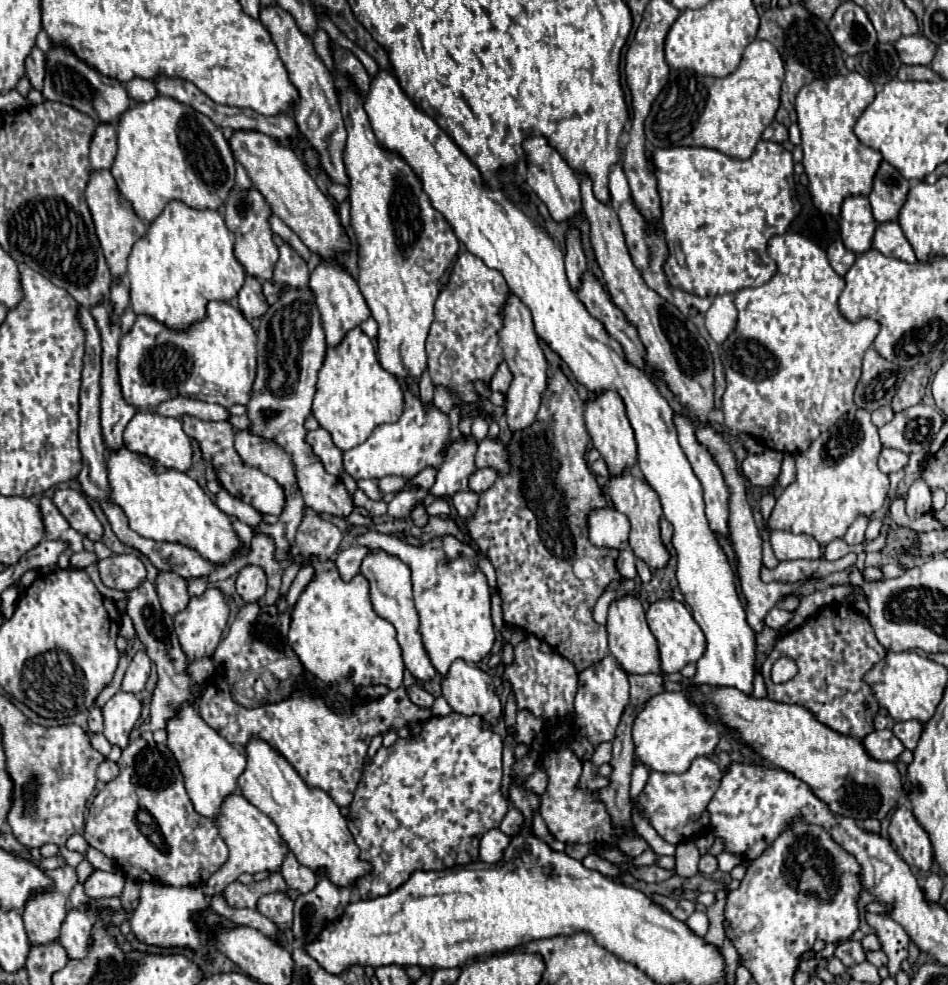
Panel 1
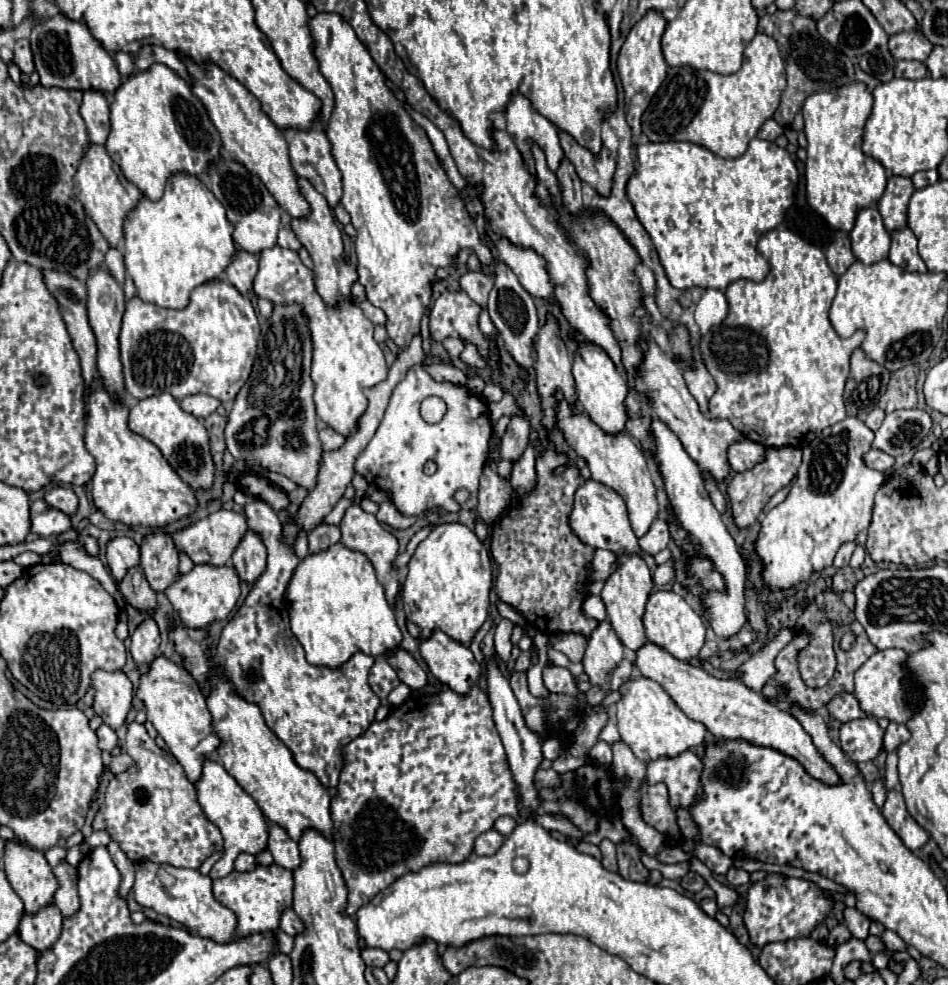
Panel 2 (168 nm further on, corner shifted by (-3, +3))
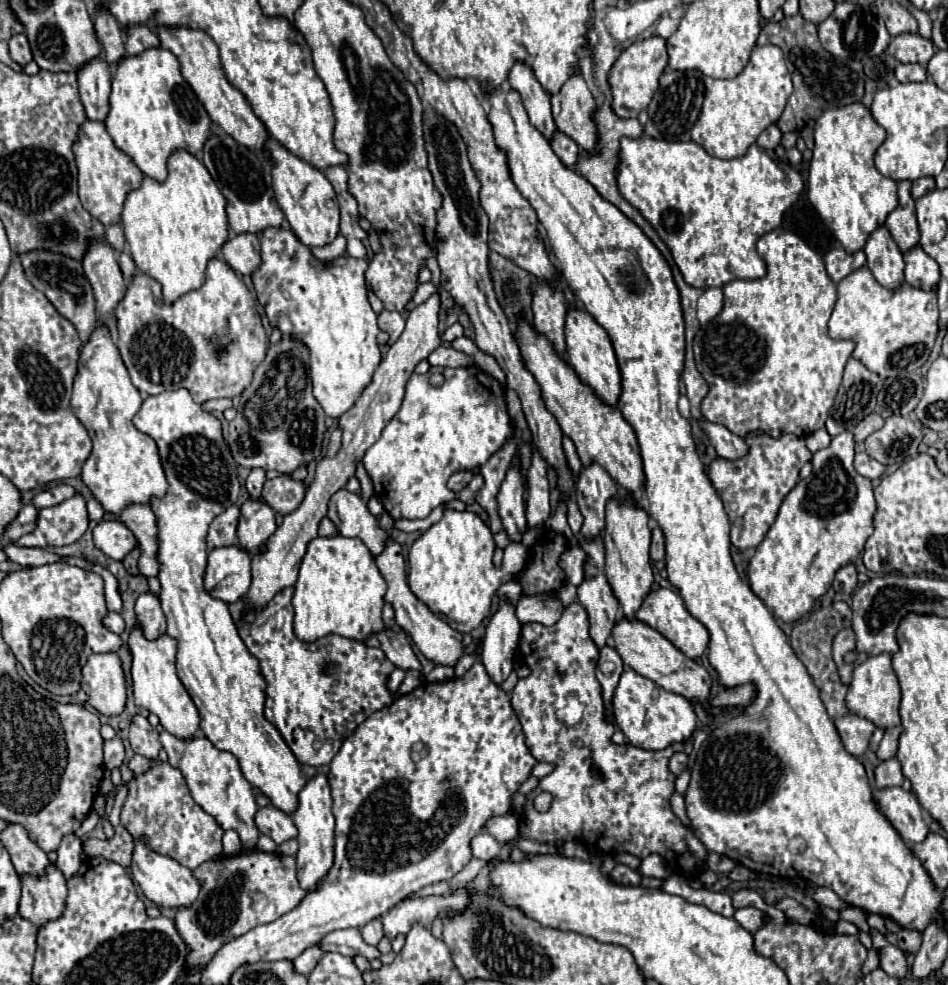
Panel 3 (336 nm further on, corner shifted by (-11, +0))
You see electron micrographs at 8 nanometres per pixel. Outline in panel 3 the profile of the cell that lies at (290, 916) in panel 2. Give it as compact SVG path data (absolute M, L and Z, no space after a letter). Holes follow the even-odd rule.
M357 929L333 931L333 933L329 933L329 935L325 935L325 937L321 939L321 945L323 945L325 951L337 951L337 953L347 955L347 957L353 957L353 955L357 955L357 953L363 955L363 957L367 957L369 961L379 957L377 947L367 945Z

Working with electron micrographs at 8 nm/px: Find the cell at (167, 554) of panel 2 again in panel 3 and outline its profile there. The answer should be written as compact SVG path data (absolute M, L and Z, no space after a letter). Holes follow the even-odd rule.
M131 503L127 505L119 519L133 531L135 539L141 543L141 559L137 563L137 569L145 577L157 575L157 523L153 519L153 511L149 505Z

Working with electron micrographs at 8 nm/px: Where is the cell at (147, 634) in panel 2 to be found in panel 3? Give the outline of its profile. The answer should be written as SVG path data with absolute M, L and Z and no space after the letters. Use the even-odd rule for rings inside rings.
M151 591L141 593L135 603L135 613L147 639L157 639L159 635L165 633L165 615L155 593Z

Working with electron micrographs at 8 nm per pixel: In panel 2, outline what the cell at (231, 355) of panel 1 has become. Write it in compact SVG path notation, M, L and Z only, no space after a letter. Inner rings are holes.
M217 280L213 284L203 284L193 290L191 304L185 310L167 310L155 304L141 302L137 296L125 304L123 326L119 334L121 344L121 362L125 388L137 400L155 396L155 394L171 394L181 400L191 394L209 394L221 402L235 400L241 386L247 382L251 374L251 366L255 362L259 340L259 322L251 302L237 292L231 284Z

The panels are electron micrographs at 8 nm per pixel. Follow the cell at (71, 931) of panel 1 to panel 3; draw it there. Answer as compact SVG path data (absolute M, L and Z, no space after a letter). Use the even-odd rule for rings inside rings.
M69 833L65 835L65 839L61 841L59 849L57 849L57 867L63 871L63 875L69 879L69 875L75 875L79 865L81 865L81 859L79 859L79 853L83 849L83 843L81 839L75 835L75 833Z

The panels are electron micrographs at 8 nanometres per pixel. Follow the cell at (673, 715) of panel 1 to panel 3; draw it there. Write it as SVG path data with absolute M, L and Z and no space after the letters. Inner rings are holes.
M625 669L621 673L611 707L615 715L615 725L623 731L631 745L641 749L665 749L671 743L689 739L697 729L697 717L689 699L661 689L633 669Z

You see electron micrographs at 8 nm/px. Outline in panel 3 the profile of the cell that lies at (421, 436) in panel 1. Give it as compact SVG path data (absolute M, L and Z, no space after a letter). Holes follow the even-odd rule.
M477 365L471 367L431 367L429 373L417 375L413 373L405 387L405 401L403 407L395 413L395 417L385 425L381 437L365 451L363 465L373 481L375 497L383 503L385 511L393 519L425 519L435 507L439 507L445 501L461 499L467 505L473 503L475 493L483 487L483 475L475 473L471 483L459 491L453 493L447 489L447 481L455 471L465 469L479 469L489 461L489 457L499 451L507 439L515 437L515 425L507 413L505 405L505 389L497 379L487 375ZM431 371L439 371L445 375L445 383L441 387L429 385Z

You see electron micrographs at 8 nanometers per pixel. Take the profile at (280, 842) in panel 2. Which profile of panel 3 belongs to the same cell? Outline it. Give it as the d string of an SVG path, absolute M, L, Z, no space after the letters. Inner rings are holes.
M273 805L259 807L259 811L255 813L255 825L259 833L271 837L277 845L297 837L297 827L293 827L291 817Z

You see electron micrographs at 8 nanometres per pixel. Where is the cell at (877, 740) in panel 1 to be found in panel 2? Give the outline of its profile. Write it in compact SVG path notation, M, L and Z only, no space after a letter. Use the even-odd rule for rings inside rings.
M875 718L851 720L839 726L839 738L843 752L855 762L875 760L883 750L885 730L879 728Z

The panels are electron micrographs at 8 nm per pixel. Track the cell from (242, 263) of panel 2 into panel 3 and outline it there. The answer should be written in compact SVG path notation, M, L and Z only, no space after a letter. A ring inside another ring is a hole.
M239 233L229 237L221 247L223 259L241 275L251 275L259 263L259 237L255 233Z

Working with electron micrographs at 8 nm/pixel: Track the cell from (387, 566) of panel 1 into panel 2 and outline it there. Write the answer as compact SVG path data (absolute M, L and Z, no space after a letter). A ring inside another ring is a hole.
M349 506L339 528L341 528L341 534L343 534L341 542L343 542L349 550L361 552L361 554L365 554L365 556L371 560L371 564L373 564L373 568L375 568L375 572L377 572L379 584L381 584L383 590L385 590L387 602L389 602L391 608L395 608L397 596L399 596L399 592L401 592L399 568L395 566L395 560L397 560L397 554L399 554L399 542L397 542L397 538L395 538L393 534L389 534L389 532L379 524L379 520L377 520L373 514L365 512L361 506Z

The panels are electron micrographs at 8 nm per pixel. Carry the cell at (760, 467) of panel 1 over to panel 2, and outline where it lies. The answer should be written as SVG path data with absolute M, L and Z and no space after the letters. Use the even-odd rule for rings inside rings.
M743 440L741 444L733 444L733 448L729 448L729 464L733 472L745 472L755 464L763 462L765 452L767 452L765 446L751 440Z

